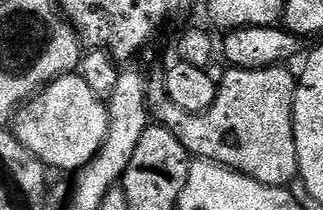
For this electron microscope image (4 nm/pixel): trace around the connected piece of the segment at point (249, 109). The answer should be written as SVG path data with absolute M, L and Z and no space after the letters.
M270 67L268 69L237 69L237 81L229 81L223 85L223 105L225 113L210 111L208 113L188 113L183 111L167 95L164 80L150 80L147 85L151 117L156 124L161 125L194 158L215 161L225 165L236 173L247 175L264 185L288 186L297 176L297 152L295 151L295 131L293 130L293 104L297 82L294 74L289 74L285 67Z

